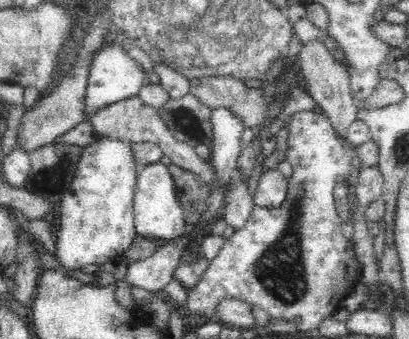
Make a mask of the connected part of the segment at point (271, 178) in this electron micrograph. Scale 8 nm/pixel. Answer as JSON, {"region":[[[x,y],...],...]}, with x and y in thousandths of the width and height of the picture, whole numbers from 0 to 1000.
{"region":[[[653,501],[628,537],[621,602],[636,614],[682,614],[707,566],[704,528],[680,501]]]}

